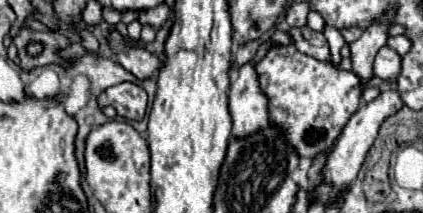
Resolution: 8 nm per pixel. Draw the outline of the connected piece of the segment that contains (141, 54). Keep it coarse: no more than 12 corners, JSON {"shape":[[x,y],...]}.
{"shape":[[112,34],[118,62],[138,80],[156,78],[164,62]]}

